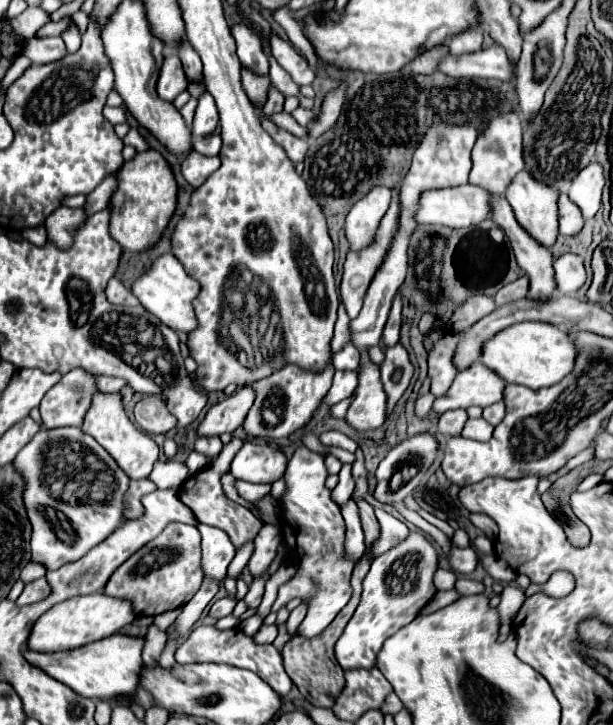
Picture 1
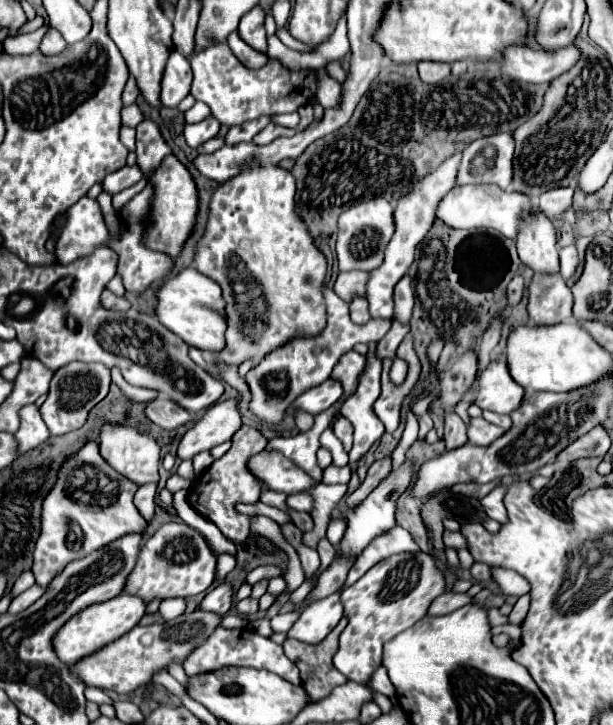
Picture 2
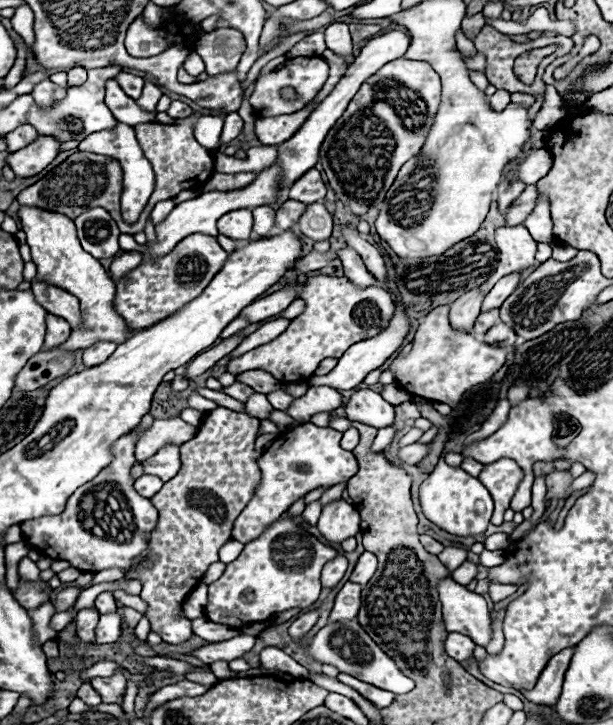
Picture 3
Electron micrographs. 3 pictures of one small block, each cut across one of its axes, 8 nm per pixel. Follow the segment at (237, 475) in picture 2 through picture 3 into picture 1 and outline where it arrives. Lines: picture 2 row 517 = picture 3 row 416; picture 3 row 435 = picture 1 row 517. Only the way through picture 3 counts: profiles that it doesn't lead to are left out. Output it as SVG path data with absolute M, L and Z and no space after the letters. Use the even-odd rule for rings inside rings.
M232 438L232 442L222 448L220 456L214 458L208 468L192 474L192 476L182 484L182 488L180 488L180 492L178 492L180 500L194 512L194 516L196 516L198 522L208 524L208 526L216 526L216 528L224 530L224 532L230 536L230 540L232 540L232 544L234 544L236 548L240 548L244 542L252 540L252 538L260 532L260 528L262 528L260 518L258 518L254 512L250 512L248 508L242 508L240 504L236 504L236 502L232 502L230 498L226 498L226 494L224 494L224 490L222 490L222 484L220 484L222 474L228 474L230 462L234 460L234 452L238 452L238 450L242 448L242 442L244 442L242 438Z

